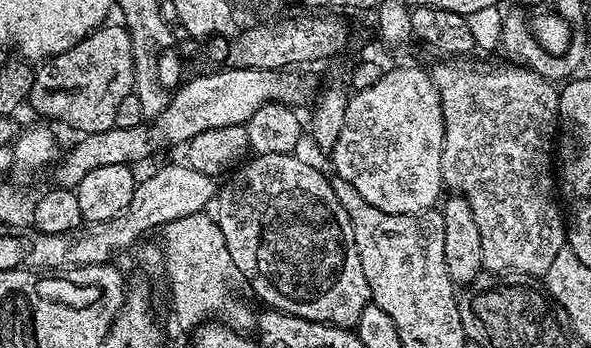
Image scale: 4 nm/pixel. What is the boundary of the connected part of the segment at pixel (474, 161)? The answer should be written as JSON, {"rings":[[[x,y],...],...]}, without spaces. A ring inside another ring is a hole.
{"rings":[[[443,60],[440,66],[430,67],[429,73],[441,100],[443,113],[443,149],[441,150],[441,176],[443,185],[458,197],[469,200],[473,220],[477,220],[477,232],[481,232],[481,249],[485,260],[484,271],[496,276],[542,276],[547,273],[549,264],[557,257],[557,252],[565,249],[567,227],[565,214],[557,197],[557,174],[553,169],[553,143],[557,138],[559,125],[559,90],[556,83],[542,78],[537,72],[526,70],[519,65],[507,65],[501,70],[482,70],[479,66],[458,66],[458,61]]]}

